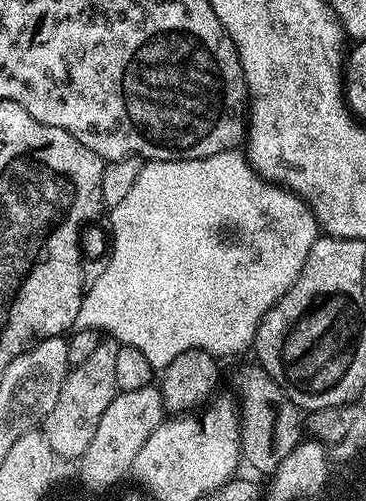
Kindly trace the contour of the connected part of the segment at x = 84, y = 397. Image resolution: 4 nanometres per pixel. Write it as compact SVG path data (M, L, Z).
M112 337L102 338L100 345L83 361L83 365L73 367L63 381L63 389L59 389L59 401L55 401L55 409L47 413L43 420L43 430L51 445L54 456L73 461L80 457L91 443L95 429L99 425L99 417L111 405L118 393L115 381L115 364L122 344Z

